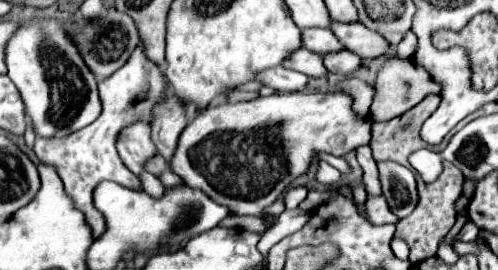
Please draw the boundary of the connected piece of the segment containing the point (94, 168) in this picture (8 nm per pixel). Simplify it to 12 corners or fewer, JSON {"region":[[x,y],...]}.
{"region":[[141,43],[99,83],[101,115],[65,139],[37,139],[93,235],[101,181],[143,191],[121,163],[119,133],[153,121],[165,73]]}

